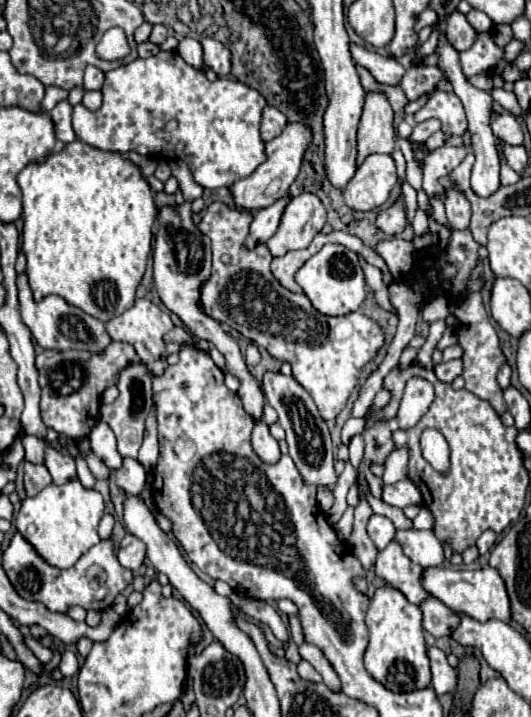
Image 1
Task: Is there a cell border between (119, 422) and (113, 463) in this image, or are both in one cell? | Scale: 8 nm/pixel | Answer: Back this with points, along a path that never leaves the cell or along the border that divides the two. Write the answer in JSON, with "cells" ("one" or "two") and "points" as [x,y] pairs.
{"cells":"two","points":[[99,420],[105,421],[114,432],[117,439],[117,450],[123,458]]}

